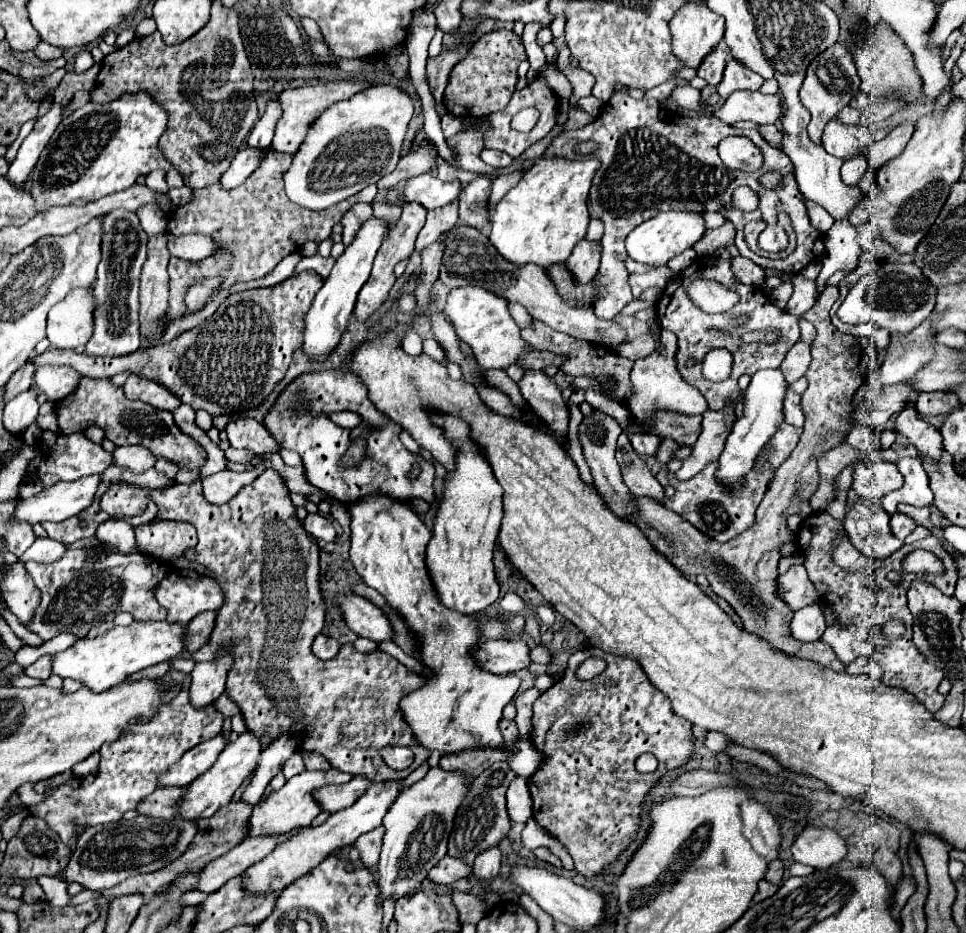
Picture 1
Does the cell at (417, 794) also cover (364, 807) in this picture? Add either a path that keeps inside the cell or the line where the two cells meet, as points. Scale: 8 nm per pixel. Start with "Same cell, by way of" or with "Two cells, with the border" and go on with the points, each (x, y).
Two cells, with the border (383, 825), (384, 817), (385, 814), (388, 812), (389, 806), (393, 804), (393, 802), (395, 802), (395, 800), (397, 799), (397, 794), (404, 788)

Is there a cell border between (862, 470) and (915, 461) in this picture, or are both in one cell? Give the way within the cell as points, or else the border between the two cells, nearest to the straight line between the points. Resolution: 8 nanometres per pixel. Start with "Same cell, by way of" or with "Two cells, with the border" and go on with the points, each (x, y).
Two cells, with the border (879, 502), (885, 494), (888, 494), (892, 491), (897, 491), (904, 484), (903, 475), (901, 474), (901, 472), (899, 472), (896, 463)

